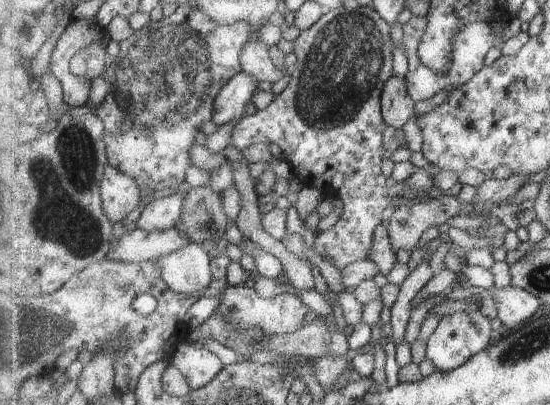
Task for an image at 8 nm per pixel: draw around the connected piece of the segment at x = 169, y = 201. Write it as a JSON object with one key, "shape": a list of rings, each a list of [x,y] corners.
{"shape":[[[183,184],[180,191],[173,196],[148,202],[135,223],[136,229],[140,228],[148,233],[176,229],[181,215],[184,214],[188,188]]]}

